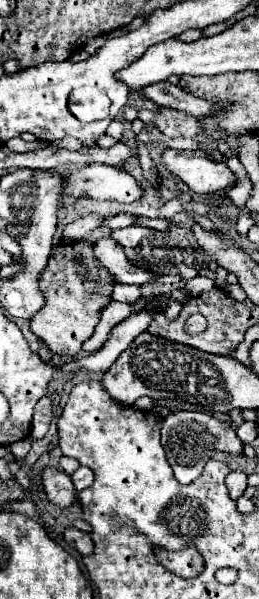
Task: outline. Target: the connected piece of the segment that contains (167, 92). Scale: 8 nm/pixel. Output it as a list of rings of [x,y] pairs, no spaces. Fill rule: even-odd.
[[[158,82],[158,84],[148,84],[142,94],[146,98],[150,98],[154,104],[158,106],[168,106],[168,108],[176,108],[176,110],[182,110],[182,112],[188,112],[192,116],[206,116],[210,114],[218,104],[212,104],[212,102],[206,102],[206,100],[200,100],[200,98],[194,98],[186,92],[182,92],[178,86],[170,84],[170,82]]]

